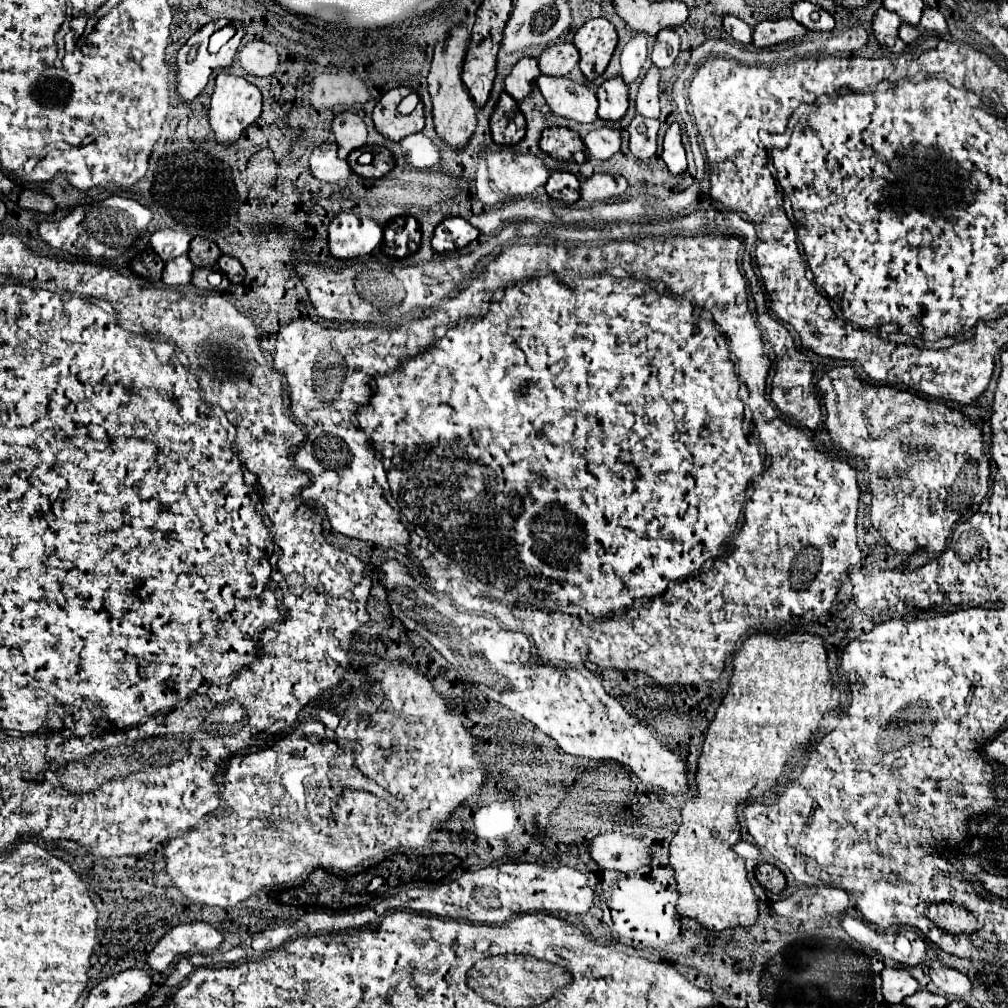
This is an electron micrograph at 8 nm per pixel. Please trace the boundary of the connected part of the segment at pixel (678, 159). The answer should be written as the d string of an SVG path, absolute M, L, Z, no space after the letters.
M673 123L663 139L663 153L661 153L663 161L667 163L669 171L673 175L681 175L687 171L687 159L685 159L685 149L681 143L681 131L679 131L679 123Z

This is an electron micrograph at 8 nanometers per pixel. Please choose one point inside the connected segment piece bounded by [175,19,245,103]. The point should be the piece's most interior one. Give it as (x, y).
(196, 64)

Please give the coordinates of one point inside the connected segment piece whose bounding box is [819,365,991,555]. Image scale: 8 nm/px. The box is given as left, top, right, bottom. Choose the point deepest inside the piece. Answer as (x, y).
(927, 464)

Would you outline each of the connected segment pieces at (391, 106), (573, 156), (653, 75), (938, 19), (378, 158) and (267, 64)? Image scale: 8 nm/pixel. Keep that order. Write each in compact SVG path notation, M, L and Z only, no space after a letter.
M397 87L387 91L373 109L373 123L377 133L389 141L401 141L423 129L423 103L411 115L397 113L397 103L411 93L411 87Z
M565 127L545 129L539 139L539 147L543 153L559 161L589 161L589 153L585 151L581 137Z
M651 67L647 75L641 81L639 93L637 93L637 113L643 117L659 117L659 77L661 71L657 67Z
M925 7L925 11L923 11L923 17L921 17L921 21L919 21L919 25L917 25L917 27L919 27L919 29L923 29L923 31L949 33L945 17L943 17L943 15L941 15L937 9L931 9L931 7Z
M377 145L369 147L369 151L373 153L373 161L369 165L365 165L365 167L359 163L351 165L357 175L361 175L365 179L373 179L373 177L383 177L385 173L389 173L393 169L395 161L393 161L391 151L387 151L385 147L377 147Z
M251 41L247 43L239 53L237 59L241 67L255 77L269 77L277 69L277 51L269 49L269 53L261 53L261 41Z

